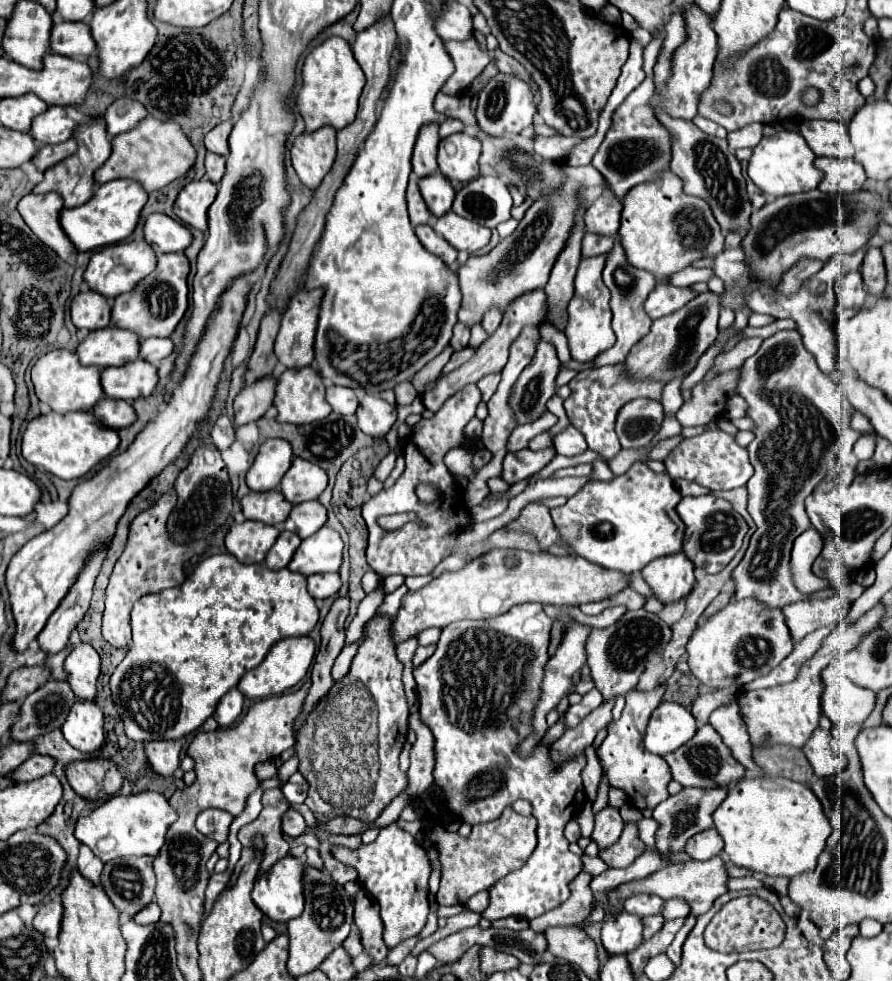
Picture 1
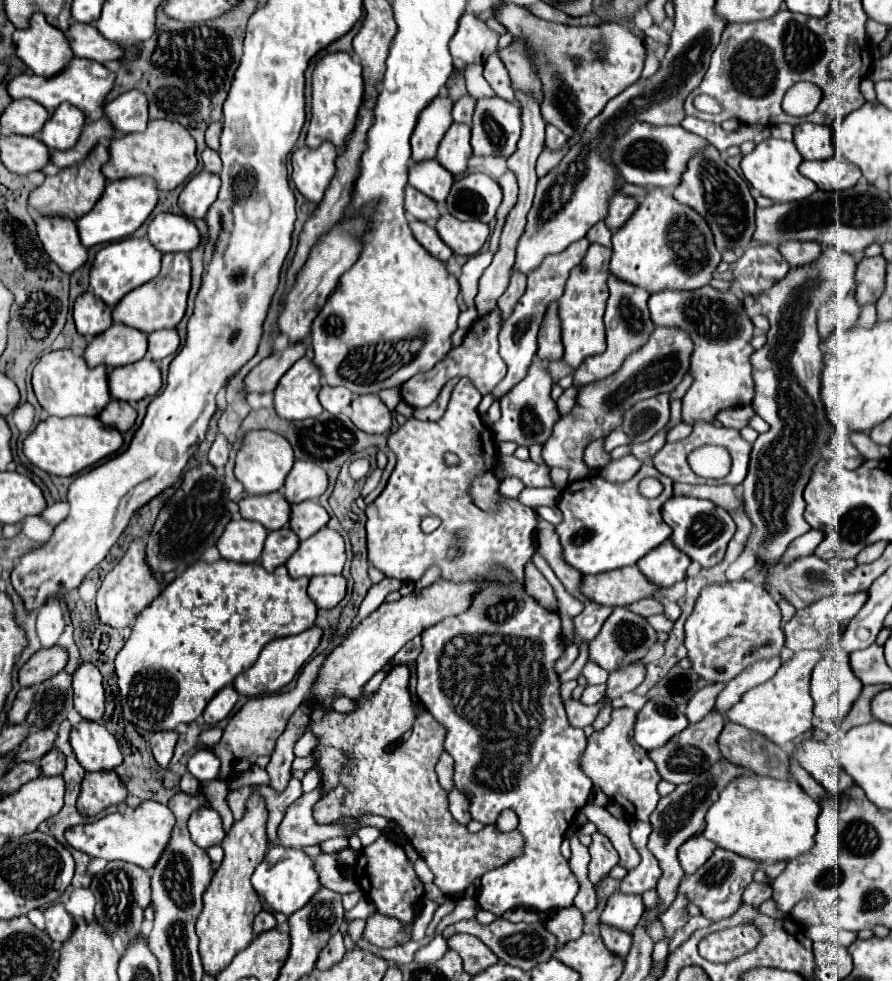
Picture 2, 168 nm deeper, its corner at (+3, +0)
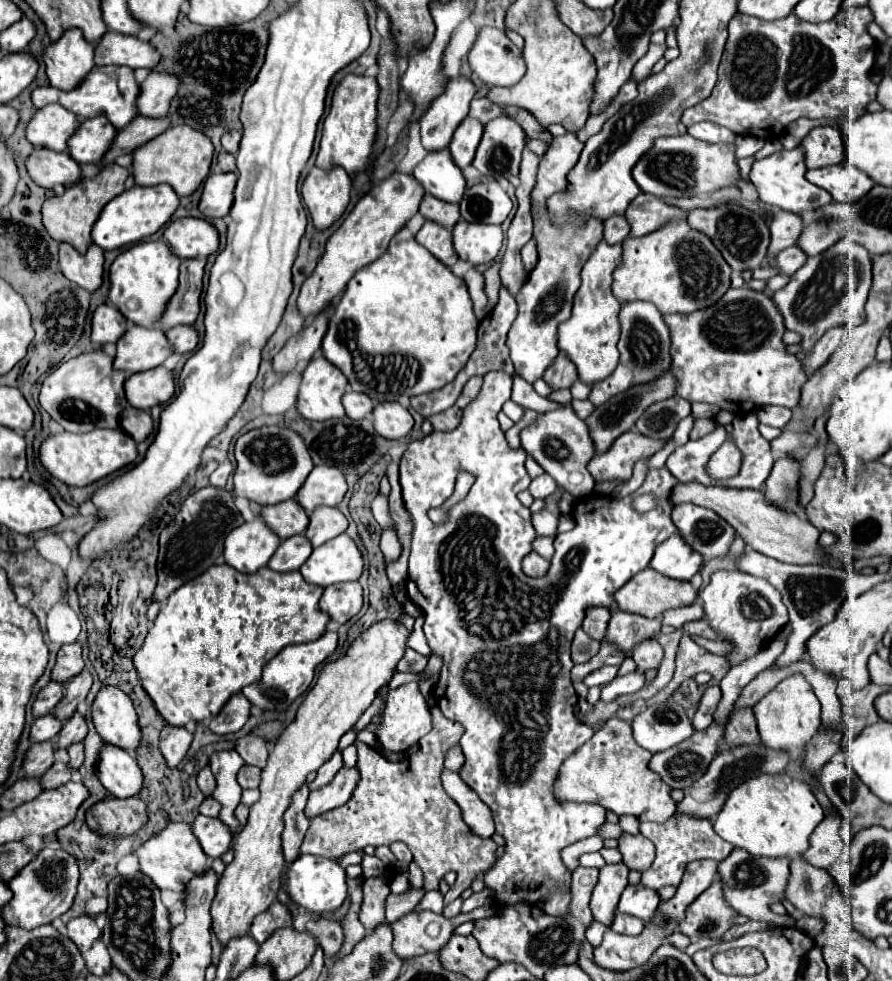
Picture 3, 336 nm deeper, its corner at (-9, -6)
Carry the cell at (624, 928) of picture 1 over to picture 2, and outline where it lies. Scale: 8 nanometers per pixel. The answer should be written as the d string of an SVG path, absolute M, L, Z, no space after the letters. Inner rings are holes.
M616 891L608 897L600 923L608 923L612 927L620 927L622 931L632 933L632 927L636 927L642 913L644 903L640 895L624 895Z

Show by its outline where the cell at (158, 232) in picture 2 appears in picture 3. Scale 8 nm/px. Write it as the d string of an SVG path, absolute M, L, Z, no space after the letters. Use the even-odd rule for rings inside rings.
M186 217L166 225L164 239L180 259L208 257L218 249L218 231L206 219Z

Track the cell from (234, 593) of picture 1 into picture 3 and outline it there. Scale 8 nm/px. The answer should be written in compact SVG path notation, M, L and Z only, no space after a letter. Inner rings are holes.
M212 565L200 577L176 589L160 607L144 645L132 657L138 679L162 719L172 727L184 727L188 721L200 723L214 719L234 693L262 677L264 665L280 649L318 639L330 619L318 607L322 591L322 587L306 583L298 571L278 573L264 567L256 573L238 573L230 565Z

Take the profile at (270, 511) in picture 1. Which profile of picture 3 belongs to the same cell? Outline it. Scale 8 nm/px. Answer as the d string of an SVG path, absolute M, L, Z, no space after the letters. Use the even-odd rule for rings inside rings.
M288 499L288 501L276 503L276 505L266 505L266 507L262 507L260 515L266 521L266 525L278 533L280 539L298 535L298 533L306 531L306 527L308 527L308 515L298 505L296 499Z

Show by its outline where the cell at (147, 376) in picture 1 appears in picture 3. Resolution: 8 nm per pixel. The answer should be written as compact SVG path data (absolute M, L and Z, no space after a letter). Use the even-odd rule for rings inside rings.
M154 367L150 371L142 371L130 375L124 383L126 401L136 409L150 409L154 405L162 405L172 399L176 387L174 377L168 369Z

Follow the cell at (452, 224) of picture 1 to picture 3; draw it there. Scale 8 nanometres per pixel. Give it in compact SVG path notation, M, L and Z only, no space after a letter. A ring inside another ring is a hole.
M460 219L452 237L458 257L472 265L492 263L502 247L502 229L496 225L480 225Z

